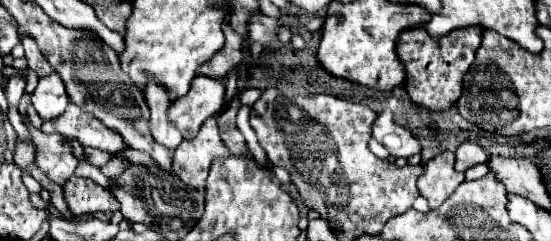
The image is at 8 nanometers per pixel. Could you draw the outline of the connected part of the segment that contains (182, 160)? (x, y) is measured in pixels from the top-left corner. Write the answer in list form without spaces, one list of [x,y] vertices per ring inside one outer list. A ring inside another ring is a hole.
[[[210,117],[204,121],[202,129],[194,139],[184,139],[176,151],[174,151],[174,173],[190,187],[202,189],[204,181],[208,177],[210,161],[214,157],[226,157],[228,149],[224,147],[216,117]]]

